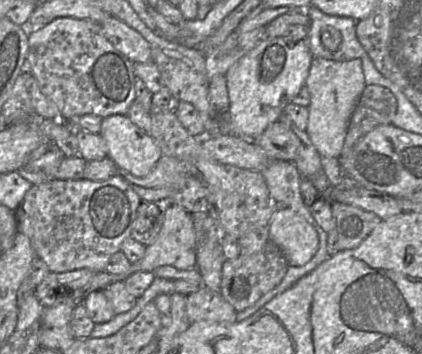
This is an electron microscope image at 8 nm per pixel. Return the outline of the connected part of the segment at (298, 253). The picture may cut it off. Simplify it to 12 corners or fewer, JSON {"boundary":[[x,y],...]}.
{"boundary":[[278,205],[268,228],[289,265],[319,248],[315,228]]}

